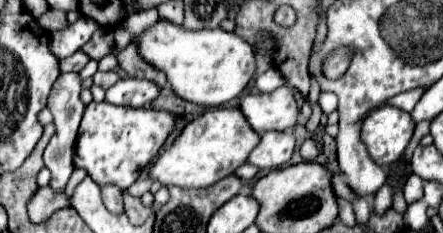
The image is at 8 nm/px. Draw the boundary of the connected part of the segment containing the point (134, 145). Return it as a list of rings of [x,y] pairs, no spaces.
[[[90,102],[84,110],[82,116],[82,124],[80,124],[80,132],[76,138],[76,150],[74,150],[74,168],[82,168],[88,172],[88,176],[98,184],[98,186],[106,186],[106,184],[114,184],[120,190],[126,190],[142,172],[142,168],[146,168],[152,158],[158,154],[158,150],[162,148],[162,144],[166,142],[168,134],[174,128],[174,116],[154,110],[154,108],[124,108],[124,106],[114,106],[110,102]]]

